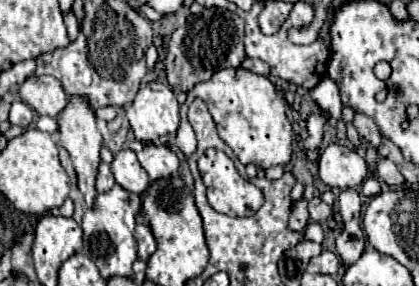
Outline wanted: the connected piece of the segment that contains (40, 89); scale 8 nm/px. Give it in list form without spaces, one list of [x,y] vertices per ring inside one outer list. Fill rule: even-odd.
[[[30,76],[20,88],[22,100],[32,106],[40,116],[52,116],[56,118],[66,108],[66,94],[60,86],[60,82],[52,76]]]

